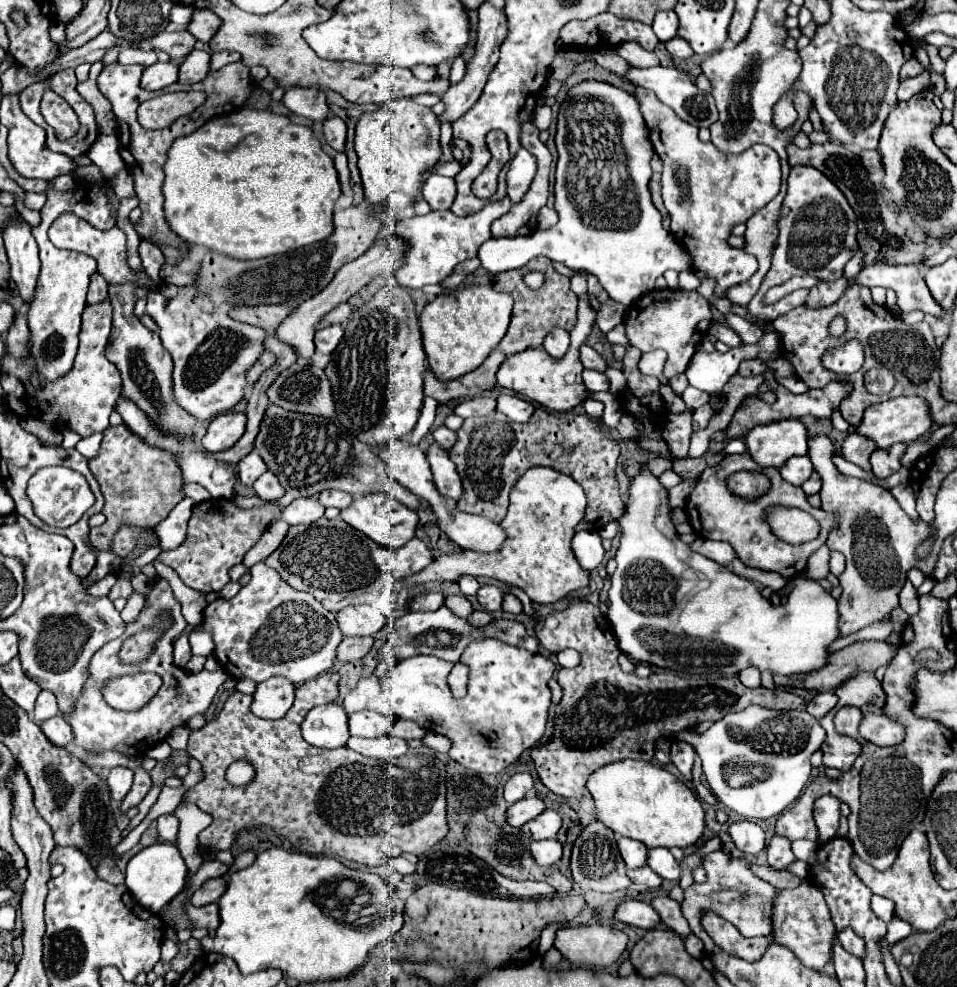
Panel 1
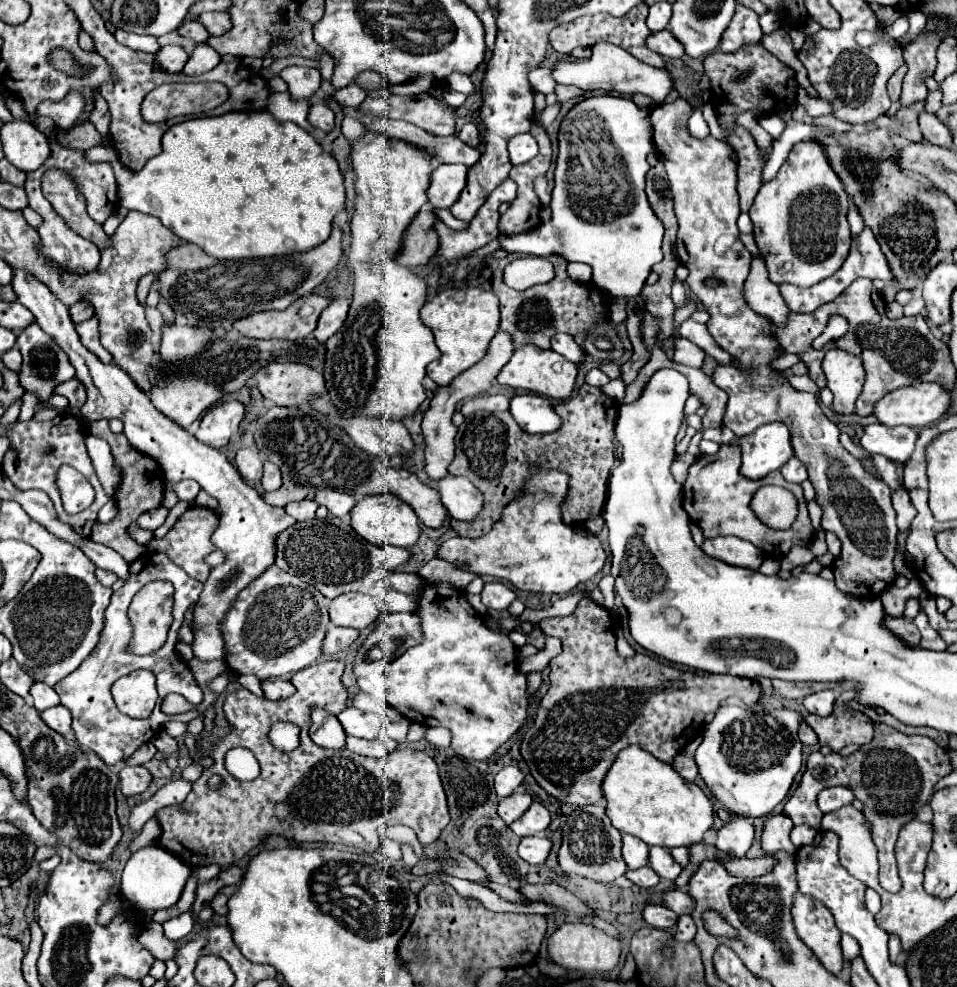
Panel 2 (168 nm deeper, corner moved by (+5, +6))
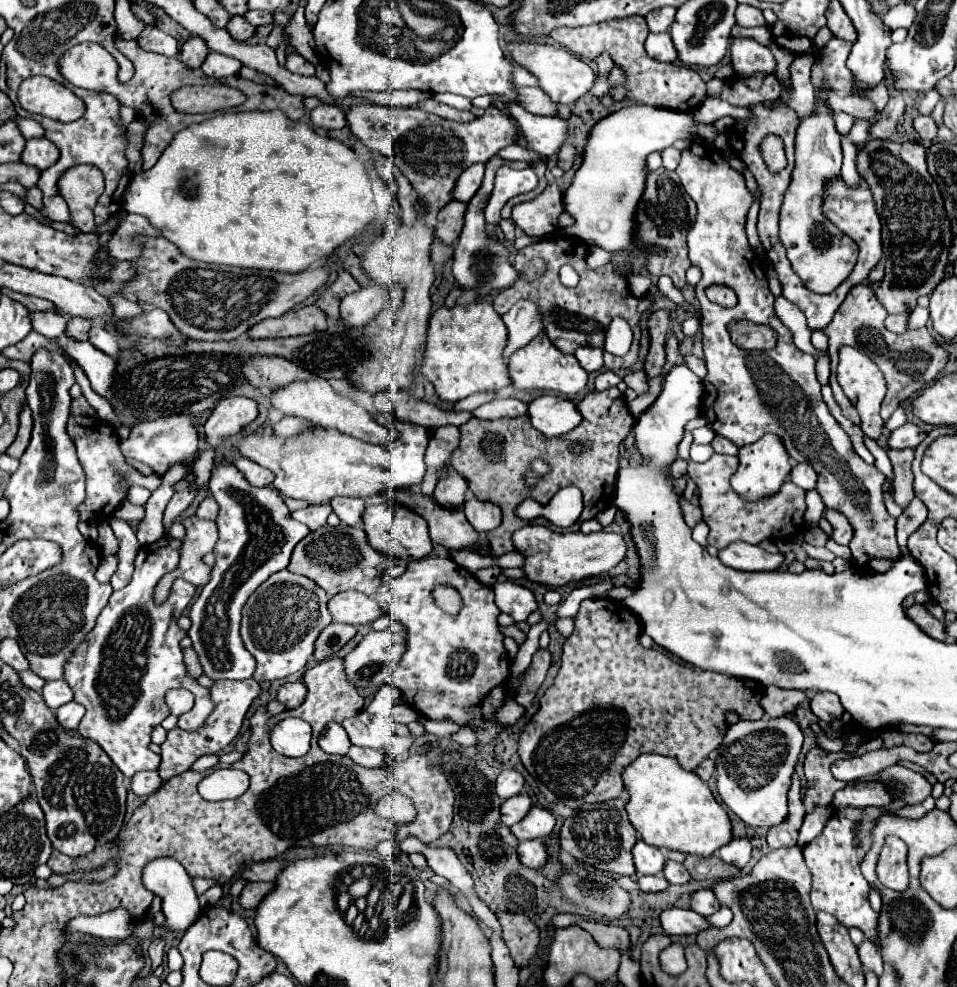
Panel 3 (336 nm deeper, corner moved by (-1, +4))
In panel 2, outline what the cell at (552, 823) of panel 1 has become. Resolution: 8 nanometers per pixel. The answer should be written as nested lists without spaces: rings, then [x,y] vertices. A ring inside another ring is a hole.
[[[532,803],[528,813],[524,813],[524,817],[516,819],[510,825],[510,829],[518,837],[528,837],[528,835],[542,833],[548,825],[550,825],[550,813],[548,813],[548,809],[544,805],[540,805],[540,803]]]

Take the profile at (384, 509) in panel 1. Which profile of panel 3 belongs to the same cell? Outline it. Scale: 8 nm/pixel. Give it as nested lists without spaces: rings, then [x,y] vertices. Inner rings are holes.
[[[396,501],[368,505],[362,515],[362,521],[364,521],[364,531],[368,535],[368,543],[384,555],[414,561],[414,559],[426,557],[432,551],[432,541],[428,537],[426,521],[418,513],[414,513],[412,509],[408,509]]]

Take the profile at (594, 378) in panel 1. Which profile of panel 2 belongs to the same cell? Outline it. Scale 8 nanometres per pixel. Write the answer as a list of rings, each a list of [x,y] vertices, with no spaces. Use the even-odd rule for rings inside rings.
[[[590,369],[588,371],[588,375],[586,375],[586,383],[588,385],[594,385],[594,387],[602,387],[602,385],[606,385],[610,379],[600,371],[600,369]]]

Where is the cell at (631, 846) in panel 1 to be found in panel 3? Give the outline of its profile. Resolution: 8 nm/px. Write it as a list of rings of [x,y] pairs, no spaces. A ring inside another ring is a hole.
[[[638,839],[638,843],[634,845],[632,855],[638,875],[658,875],[666,863],[662,851],[658,847],[646,845],[642,839]]]

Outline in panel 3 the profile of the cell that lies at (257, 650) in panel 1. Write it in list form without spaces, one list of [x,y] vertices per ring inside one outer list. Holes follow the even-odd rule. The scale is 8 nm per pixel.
[[[288,569],[274,573],[258,591],[250,595],[242,609],[240,635],[244,647],[256,659],[256,681],[278,681],[306,667],[314,655],[314,643],[322,629],[332,623],[332,615],[326,609],[328,595],[314,581],[302,575],[294,575]]]

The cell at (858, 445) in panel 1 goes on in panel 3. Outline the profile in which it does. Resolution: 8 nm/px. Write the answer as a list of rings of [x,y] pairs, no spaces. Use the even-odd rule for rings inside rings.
[[[904,423],[896,431],[890,433],[888,437],[888,447],[890,449],[914,449],[920,445],[920,441],[926,437],[926,431],[920,429],[914,423]]]

